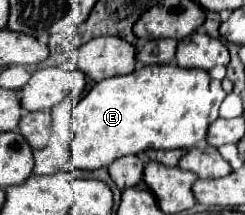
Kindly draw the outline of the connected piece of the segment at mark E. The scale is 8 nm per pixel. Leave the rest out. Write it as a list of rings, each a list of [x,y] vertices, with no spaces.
[[[169,63],[169,65],[147,65],[147,67],[137,67],[135,71],[127,73],[127,75],[121,75],[121,77],[111,77],[111,79],[105,79],[105,81],[99,81],[93,85],[93,89],[75,105],[75,111],[73,111],[73,119],[71,119],[71,129],[73,129],[73,140],[70,143],[71,151],[71,163],[75,169],[87,169],[87,171],[93,171],[93,169],[101,169],[102,167],[109,167],[115,159],[123,157],[123,155],[137,155],[137,153],[143,153],[147,149],[191,149],[195,147],[199,141],[205,139],[207,135],[207,127],[209,123],[213,123],[217,117],[219,117],[219,105],[223,103],[225,99],[225,91],[221,87],[221,81],[217,79],[211,79],[211,75],[203,69],[183,69],[179,67],[177,63]]]

